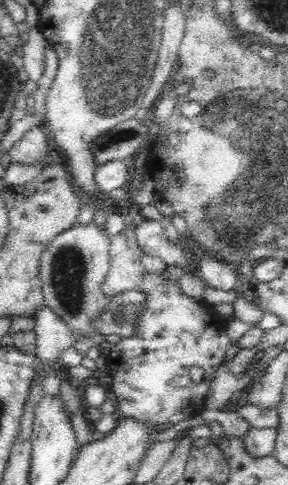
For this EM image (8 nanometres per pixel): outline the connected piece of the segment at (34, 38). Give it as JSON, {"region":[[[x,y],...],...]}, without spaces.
{"region":[[[38,26],[29,28],[28,33],[28,41],[19,50],[23,60],[23,68],[29,76],[28,81],[37,84],[46,67],[43,50],[48,46],[48,43]]]}

